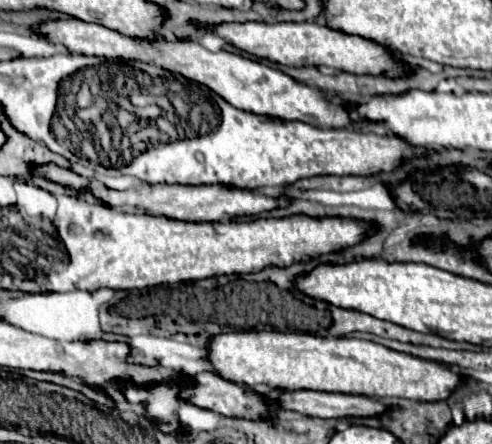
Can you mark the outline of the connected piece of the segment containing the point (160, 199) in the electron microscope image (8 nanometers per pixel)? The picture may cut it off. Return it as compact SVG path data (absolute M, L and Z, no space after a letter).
M46 165L46 173L42 173L42 179L58 183L66 189L82 189L82 193L92 195L100 203L106 203L110 207L124 207L130 205L138 209L140 213L150 213L150 215L162 215L170 217L176 221L230 221L242 215L258 215L262 211L270 211L274 207L286 207L288 201L286 197L266 197L234 187L224 187L224 185L200 185L200 187L190 187L190 185L136 185L132 189L112 189L104 185L96 177L84 177L74 173L72 169L58 169L58 165Z

